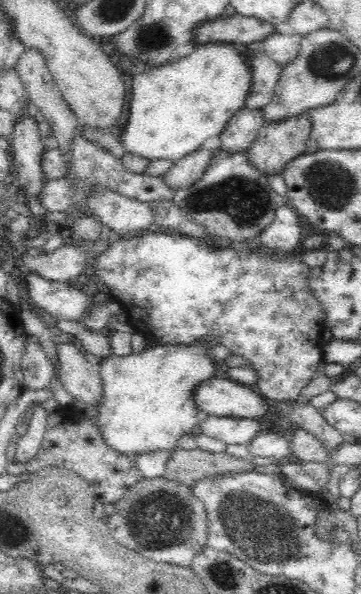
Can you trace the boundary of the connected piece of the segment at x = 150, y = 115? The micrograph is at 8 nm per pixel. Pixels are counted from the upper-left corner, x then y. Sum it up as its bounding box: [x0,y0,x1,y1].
[119,42,251,162]

